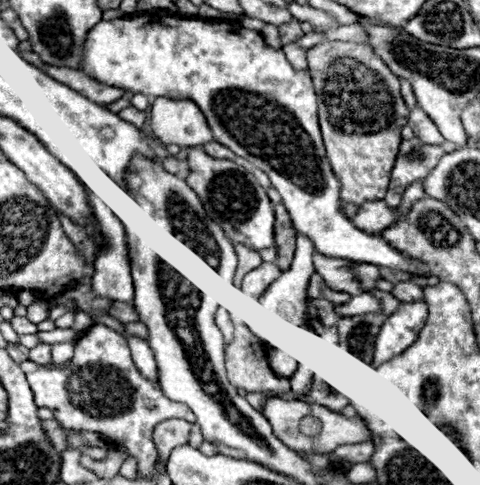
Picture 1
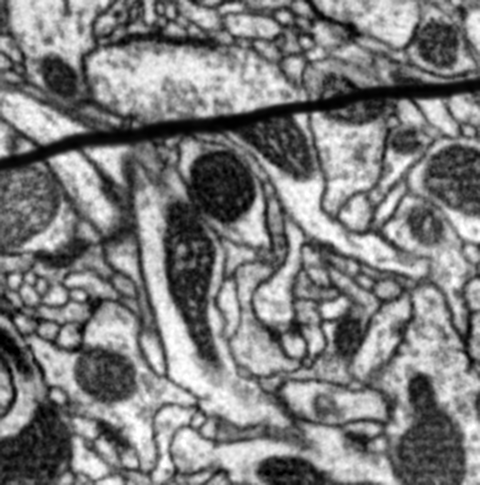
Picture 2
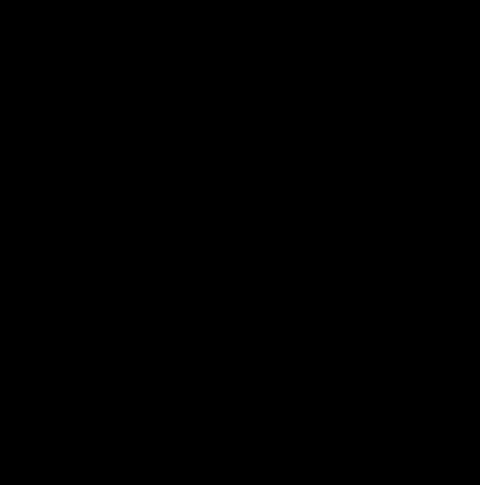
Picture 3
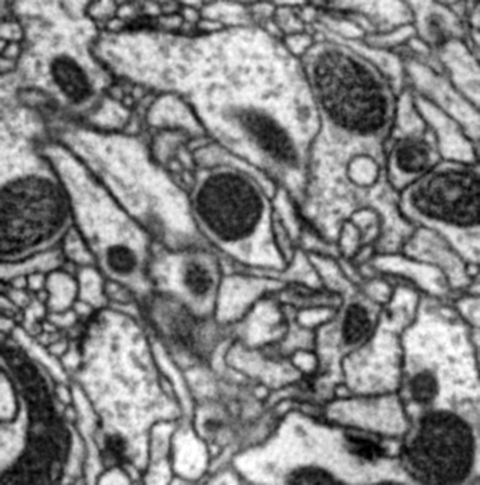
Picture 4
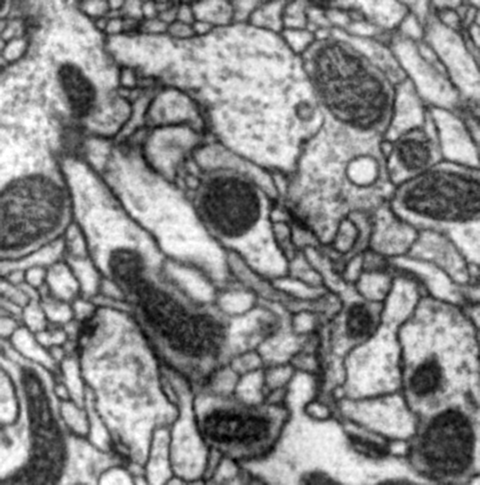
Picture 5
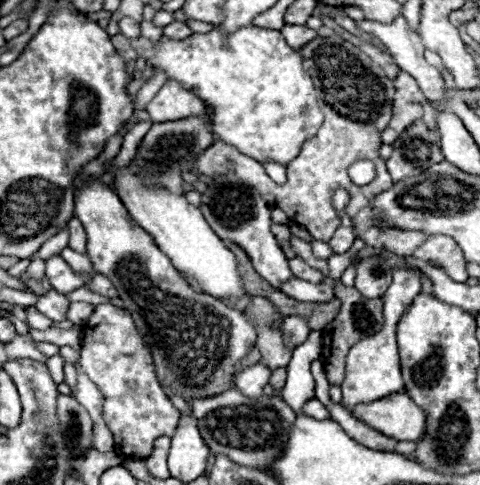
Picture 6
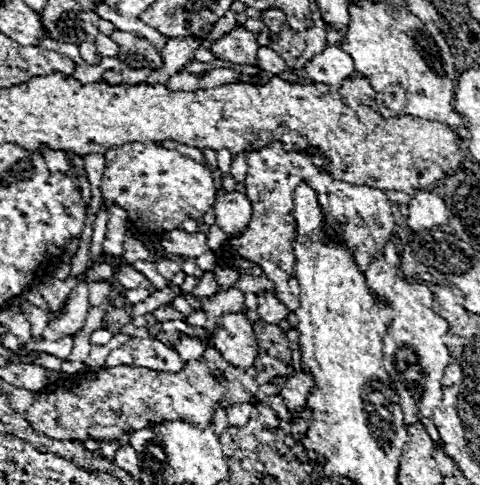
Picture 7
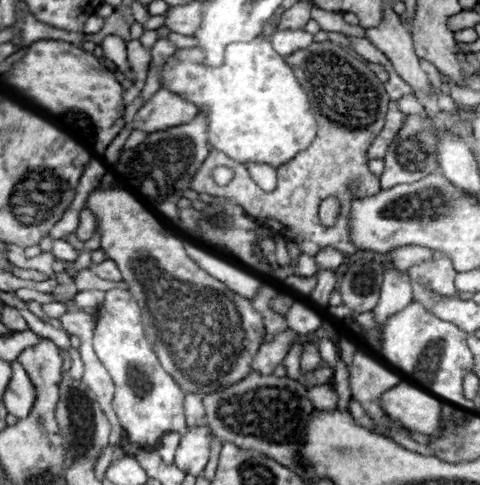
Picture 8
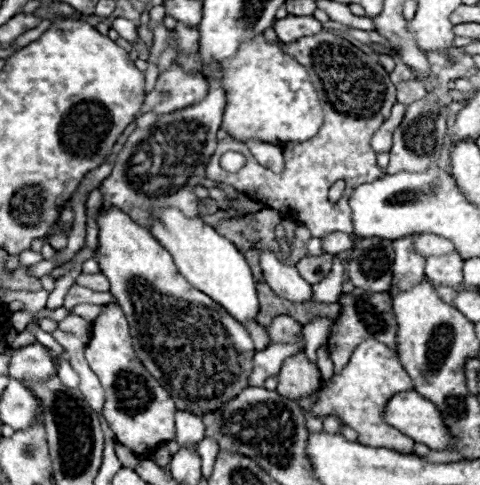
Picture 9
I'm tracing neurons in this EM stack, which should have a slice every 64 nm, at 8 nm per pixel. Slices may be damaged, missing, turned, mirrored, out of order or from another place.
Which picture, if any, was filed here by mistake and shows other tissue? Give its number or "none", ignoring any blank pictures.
7

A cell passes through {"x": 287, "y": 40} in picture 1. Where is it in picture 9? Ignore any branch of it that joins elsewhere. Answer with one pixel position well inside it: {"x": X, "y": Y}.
{"x": 305, "y": 7}

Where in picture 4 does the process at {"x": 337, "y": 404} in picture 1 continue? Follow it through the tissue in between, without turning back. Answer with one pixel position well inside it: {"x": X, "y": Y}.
{"x": 355, "y": 323}

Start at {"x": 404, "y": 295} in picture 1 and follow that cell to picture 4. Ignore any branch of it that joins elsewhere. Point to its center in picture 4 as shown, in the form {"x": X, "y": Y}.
{"x": 376, "y": 289}

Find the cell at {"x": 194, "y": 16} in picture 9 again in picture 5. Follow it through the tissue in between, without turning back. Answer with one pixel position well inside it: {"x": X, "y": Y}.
{"x": 216, "y": 9}

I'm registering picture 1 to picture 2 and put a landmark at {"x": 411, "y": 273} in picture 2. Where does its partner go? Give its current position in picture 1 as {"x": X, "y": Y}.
{"x": 426, "y": 272}

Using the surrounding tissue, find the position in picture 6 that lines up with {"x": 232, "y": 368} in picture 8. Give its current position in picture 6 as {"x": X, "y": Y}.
{"x": 223, "y": 381}

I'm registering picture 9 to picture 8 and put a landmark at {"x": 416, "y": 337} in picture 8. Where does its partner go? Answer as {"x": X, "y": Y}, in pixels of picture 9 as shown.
{"x": 426, "y": 324}

